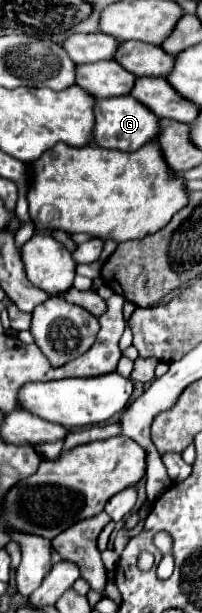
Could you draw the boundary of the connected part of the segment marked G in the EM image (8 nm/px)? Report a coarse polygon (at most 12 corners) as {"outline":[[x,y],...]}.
{"outline":[[98,99],[94,143],[138,151],[160,119],[140,101]]}

